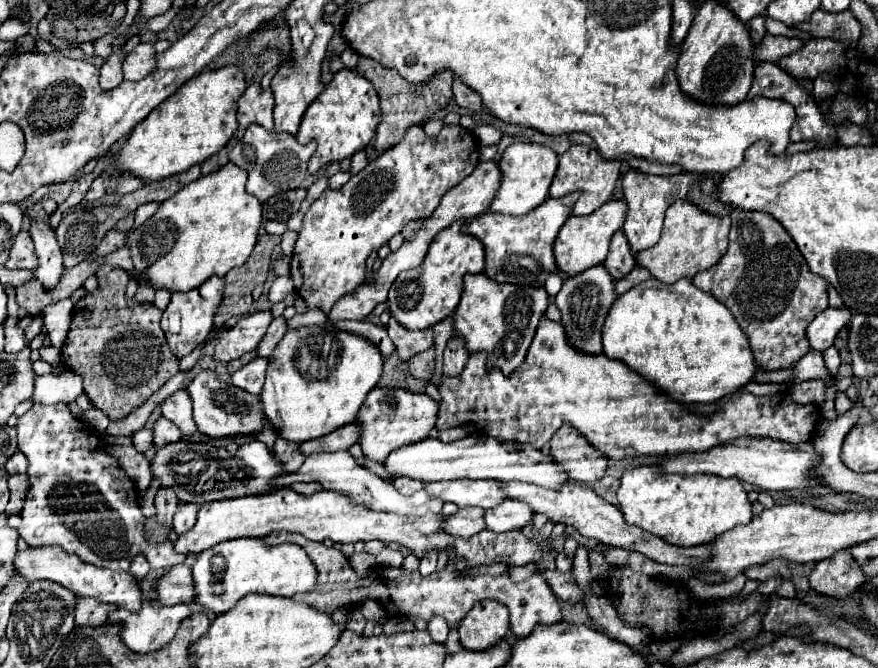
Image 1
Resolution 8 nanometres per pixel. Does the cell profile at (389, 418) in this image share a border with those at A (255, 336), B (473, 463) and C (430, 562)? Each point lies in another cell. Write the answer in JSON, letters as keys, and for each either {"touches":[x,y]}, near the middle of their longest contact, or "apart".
{"A":"apart","B":{"touches":[402,445]},"C":"apart"}

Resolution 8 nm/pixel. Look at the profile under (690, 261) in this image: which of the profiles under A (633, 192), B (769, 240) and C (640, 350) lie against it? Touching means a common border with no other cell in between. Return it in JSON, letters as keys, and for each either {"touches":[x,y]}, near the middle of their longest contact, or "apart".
{"A":{"touches":[662,225]},"B":{"touches":[722,255]},"C":{"touches":[673,282]}}

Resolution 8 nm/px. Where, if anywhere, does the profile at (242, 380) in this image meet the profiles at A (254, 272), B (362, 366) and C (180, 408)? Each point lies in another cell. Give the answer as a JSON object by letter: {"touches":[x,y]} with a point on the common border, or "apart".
{"A":"apart","B":{"touches":[265,375]},"C":"apart"}

